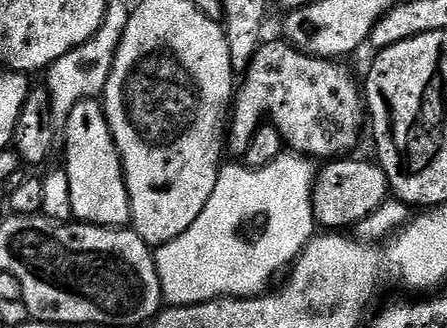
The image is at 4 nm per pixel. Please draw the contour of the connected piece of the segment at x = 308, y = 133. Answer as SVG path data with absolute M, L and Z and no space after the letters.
M278 40L278 42L269 42L266 41L262 44L258 50L255 52L255 56L251 60L251 64L247 69L243 71L242 80L240 79L239 85L235 90L235 97L233 99L233 105L231 107L231 121L227 126L227 146L230 151L234 150L237 153L237 156L244 155L245 149L249 147L251 144L251 140L253 137L257 135L258 130L261 129L263 125L263 120L268 120L272 126L274 126L279 132L279 136L283 136L283 140L285 141L286 147L294 154L306 155L310 159L318 160L317 158L321 158L320 160L336 160L342 156L348 155L350 152L356 151L353 150L357 146L357 141L361 138L361 129L366 129L367 126L367 107L365 105L365 100L363 97L363 86L360 81L357 82L355 79L349 75L349 70L337 60L330 60L328 58L316 58L315 56L311 56L310 54L305 54L302 50L297 50L290 44L290 42L286 42L284 40Z

